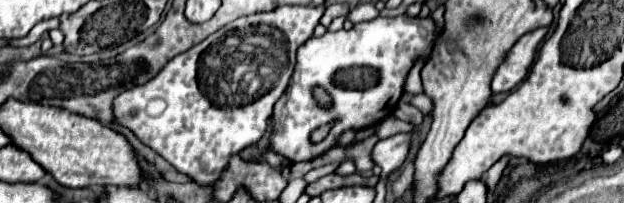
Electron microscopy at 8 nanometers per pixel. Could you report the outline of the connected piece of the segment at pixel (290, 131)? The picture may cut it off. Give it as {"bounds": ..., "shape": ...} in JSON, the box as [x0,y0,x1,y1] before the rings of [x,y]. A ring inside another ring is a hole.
{"bounds":[269,17,437,163],"shape":[[[377,17],[367,23],[357,23],[351,31],[327,31],[323,37],[307,39],[297,51],[297,65],[285,95],[277,101],[273,109],[273,133],[269,137],[269,151],[283,155],[289,163],[301,163],[323,155],[333,149],[339,135],[345,131],[359,131],[377,125],[381,119],[391,115],[397,101],[403,95],[403,83],[419,55],[429,57],[429,51],[437,39],[435,23],[431,17]],[[347,69],[373,69],[377,71],[377,81],[373,85],[357,85],[359,81],[347,81],[341,77]],[[311,87],[323,87],[331,97],[331,107],[319,105],[311,97]],[[333,121],[329,135],[321,143],[311,143],[309,135],[321,125]]]}

